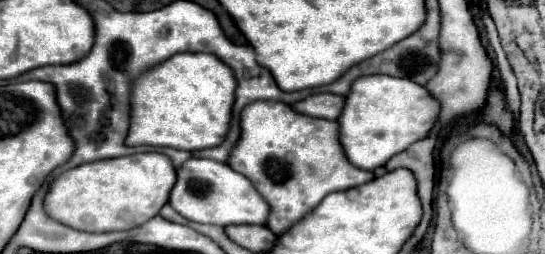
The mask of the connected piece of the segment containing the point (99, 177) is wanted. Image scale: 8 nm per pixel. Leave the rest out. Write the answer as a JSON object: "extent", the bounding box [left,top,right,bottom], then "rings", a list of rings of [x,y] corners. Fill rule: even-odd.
{"extent":[44,152,176,232],"rings":[[[158,152],[132,154],[112,160],[98,160],[76,166],[58,176],[46,198],[44,208],[50,218],[82,232],[132,230],[154,218],[168,202],[174,188],[176,168],[172,160]]]}

